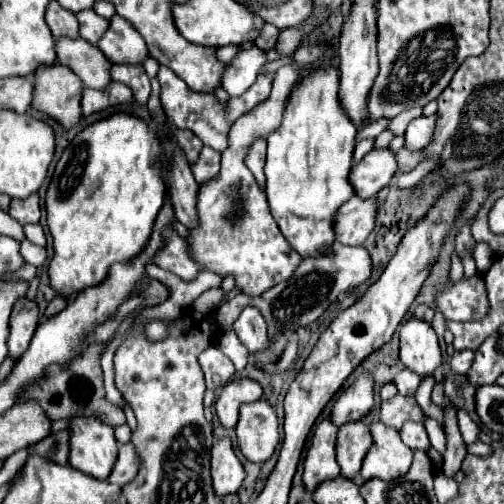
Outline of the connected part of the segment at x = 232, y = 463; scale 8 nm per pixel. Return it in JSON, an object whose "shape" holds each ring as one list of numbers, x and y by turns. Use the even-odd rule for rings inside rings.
{"shape":[[228,438,214,442,210,452,210,474,216,496,232,494,244,482,244,468]]}

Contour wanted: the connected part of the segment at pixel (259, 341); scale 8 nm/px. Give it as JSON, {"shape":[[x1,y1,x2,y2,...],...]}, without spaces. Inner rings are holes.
{"shape":[[246,306,238,320,232,324,232,328,240,342,250,350,250,354,258,352,260,348,266,348,268,344,266,324,264,316,260,316,260,310,256,306]]}

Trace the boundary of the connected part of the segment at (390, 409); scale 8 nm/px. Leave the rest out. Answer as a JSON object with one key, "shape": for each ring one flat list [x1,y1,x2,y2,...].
{"shape":[[396,394,394,398,382,402,382,416,380,416,380,420,384,424,400,430,402,424,408,422,408,420,422,422,424,420,424,412,420,410,420,406,414,400,414,396,400,396,400,394]]}

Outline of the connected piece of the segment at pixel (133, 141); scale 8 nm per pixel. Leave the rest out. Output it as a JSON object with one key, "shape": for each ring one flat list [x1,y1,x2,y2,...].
{"shape":[[112,114,110,118,82,130,72,144,68,144,46,190,48,230,54,246,54,256,48,264,48,276,56,294,72,298,80,290,102,284,114,262,126,264,146,248,154,228,152,224,164,204,166,190,162,182,162,170,158,164,154,164,156,156,160,156,160,144,154,130,148,128,144,120,128,114]]}

